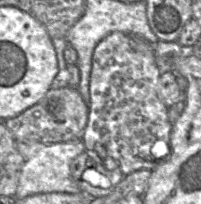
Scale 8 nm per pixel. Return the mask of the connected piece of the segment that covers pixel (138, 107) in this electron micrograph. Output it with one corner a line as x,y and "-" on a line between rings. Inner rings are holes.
112,32
95,47
92,57
88,106
88,122
83,136
87,150
95,152
95,143
105,147
106,158
118,162
118,168
124,175
141,169
154,170
162,165
171,154
170,137
173,124
168,118
168,107
157,95
157,84
161,72
157,66
153,46
144,39
122,32

